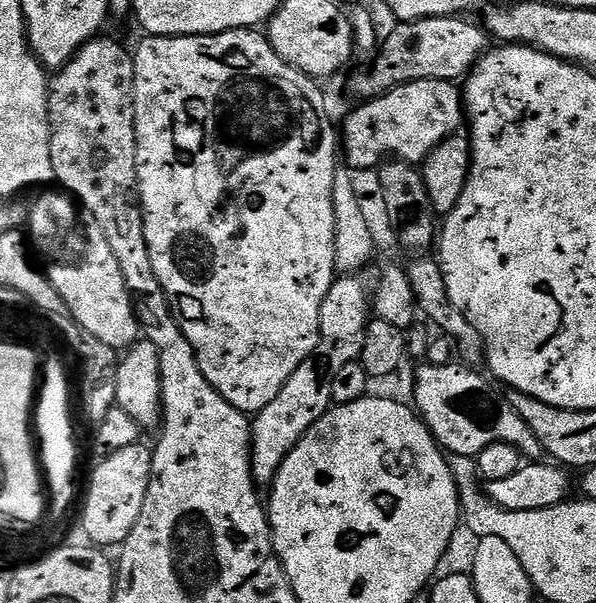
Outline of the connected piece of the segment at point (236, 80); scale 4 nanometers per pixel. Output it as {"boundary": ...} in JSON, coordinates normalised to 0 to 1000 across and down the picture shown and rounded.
{"boundary":[[[396,46],[386,53],[364,53],[357,60],[253,60],[245,58],[243,68],[232,76],[230,86],[221,88],[223,108],[227,109],[227,143],[223,144],[223,167],[227,169],[227,229],[230,231],[230,313],[237,317],[237,360],[243,370],[243,393],[247,395],[247,415],[253,421],[253,441],[260,441],[260,461],[267,461],[270,483],[277,486],[285,506],[294,512],[300,526],[300,536],[307,554],[320,567],[320,574],[331,584],[331,599],[354,640],[388,673],[394,673],[413,687],[430,687],[441,682],[448,667],[475,647],[475,640],[522,594],[529,574],[535,574],[539,549],[539,516],[542,514],[542,494],[549,494],[549,481],[555,481],[562,459],[567,456],[565,430],[562,428],[562,342],[559,340],[559,310],[562,308],[562,289],[569,277],[569,219],[559,214],[559,199],[552,194],[552,179],[545,174],[545,159],[539,154],[540,141],[522,126],[512,126],[502,116],[495,116],[468,90],[461,90],[458,78],[451,75],[450,58],[423,46]]]}

